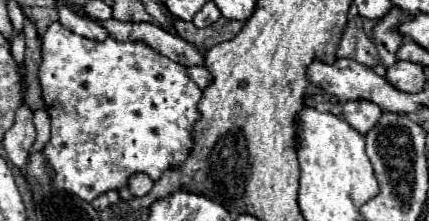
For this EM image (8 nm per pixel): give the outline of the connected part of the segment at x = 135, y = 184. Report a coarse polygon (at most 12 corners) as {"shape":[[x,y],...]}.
{"shape":[[144,173],[130,177],[128,189],[134,197],[150,193],[152,183]]}

